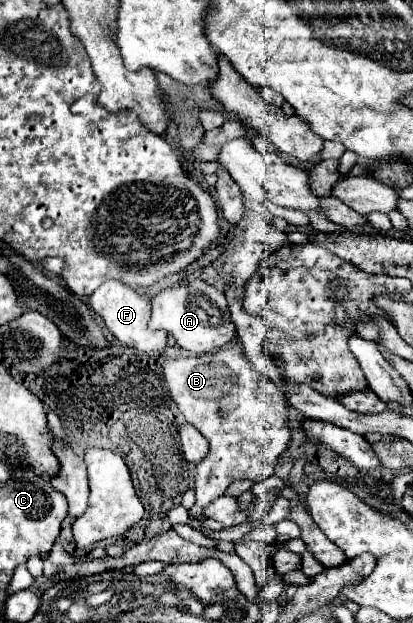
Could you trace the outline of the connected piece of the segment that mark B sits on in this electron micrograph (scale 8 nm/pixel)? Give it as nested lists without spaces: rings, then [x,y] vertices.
[[[218,349],[216,353],[202,357],[176,357],[164,361],[164,375],[168,381],[170,397],[176,401],[178,409],[210,443],[210,455],[196,467],[196,503],[188,511],[190,521],[202,523],[206,519],[204,509],[224,495],[230,483],[240,479],[250,479],[252,483],[264,481],[274,473],[278,457],[288,447],[292,433],[288,429],[288,409],[284,393],[264,375],[260,375],[250,361],[236,349]]]

